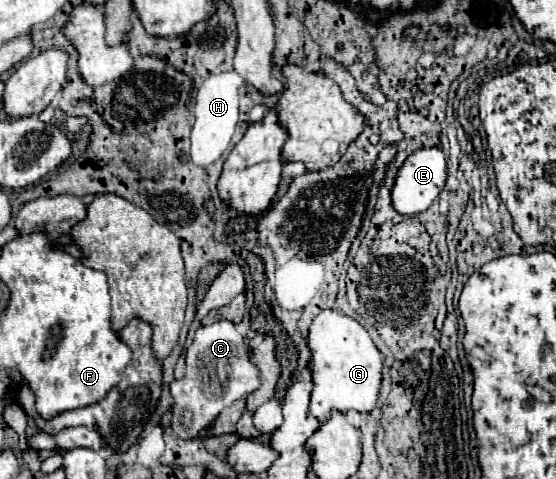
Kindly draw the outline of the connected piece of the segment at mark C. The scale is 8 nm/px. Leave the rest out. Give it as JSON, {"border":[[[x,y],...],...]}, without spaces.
{"border":[[[217,321],[199,327],[187,349],[185,377],[171,383],[171,395],[175,399],[171,431],[181,439],[195,439],[197,433],[209,427],[227,405],[253,393],[259,385],[261,371],[253,363],[253,353],[247,349],[245,335],[237,331],[235,323]]]}

